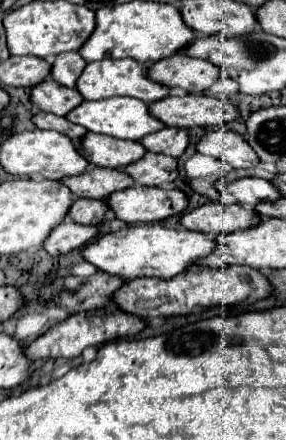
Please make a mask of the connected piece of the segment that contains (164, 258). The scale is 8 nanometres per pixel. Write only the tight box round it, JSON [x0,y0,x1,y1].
[81,224,215,280]

